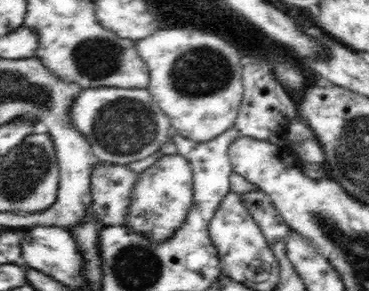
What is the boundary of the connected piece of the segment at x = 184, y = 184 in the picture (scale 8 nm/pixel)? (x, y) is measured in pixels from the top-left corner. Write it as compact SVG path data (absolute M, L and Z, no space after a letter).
M179 154L163 155L155 164L146 168L139 176L123 226L146 236L153 244L172 238L175 231L185 222L193 202L192 167L190 162Z

